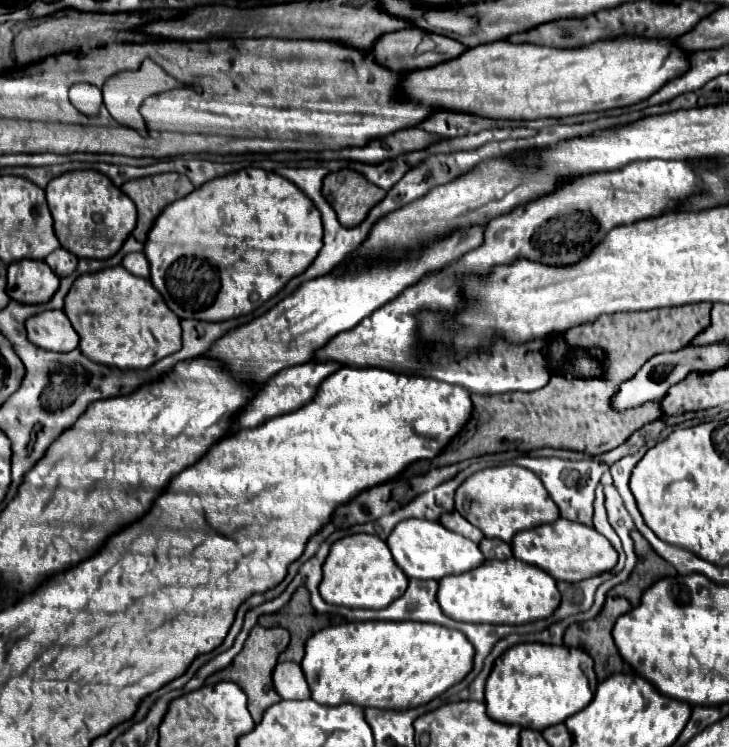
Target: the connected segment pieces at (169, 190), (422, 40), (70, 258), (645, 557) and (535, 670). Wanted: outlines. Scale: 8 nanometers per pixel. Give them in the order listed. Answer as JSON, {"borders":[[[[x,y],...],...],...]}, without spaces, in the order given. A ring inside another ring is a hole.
{"borders":[[[[156,174],[146,178],[128,180],[122,184],[122,192],[130,196],[130,200],[138,208],[140,226],[152,226],[158,214],[174,200],[184,198],[194,190],[192,182],[182,174]]],[[[404,28],[404,30],[396,30],[380,38],[380,42],[372,50],[376,50],[376,58],[380,58],[384,66],[392,66],[394,70],[418,70],[418,68],[436,66],[440,62],[446,62],[448,58],[456,58],[466,48],[468,46],[464,46],[460,40],[448,38],[444,34],[428,32],[422,28]]],[[[58,248],[58,250],[54,250],[52,254],[48,254],[48,256],[44,258],[44,262],[46,262],[60,278],[70,276],[70,274],[76,270],[76,266],[78,266],[78,258],[76,258],[72,252],[64,250],[64,248]]],[[[638,530],[632,532],[632,540],[634,540],[634,544],[636,544],[636,554],[638,554],[640,560],[638,560],[638,564],[636,564],[632,576],[628,578],[628,582],[624,582],[624,584],[612,588],[612,594],[626,598],[632,606],[638,606],[640,596],[644,594],[644,590],[646,590],[648,586],[652,586],[654,582],[658,582],[658,580],[664,578],[664,576],[676,574],[676,570],[674,570],[668,562],[664,562],[664,560],[652,550],[652,546],[648,546],[648,540],[646,540]]],[[[518,644],[506,650],[496,662],[486,680],[486,710],[488,716],[496,722],[516,724],[530,730],[546,730],[548,726],[562,724],[572,714],[584,710],[596,692],[598,680],[594,674],[592,658],[580,648],[568,646],[548,646],[548,644]]]]}

